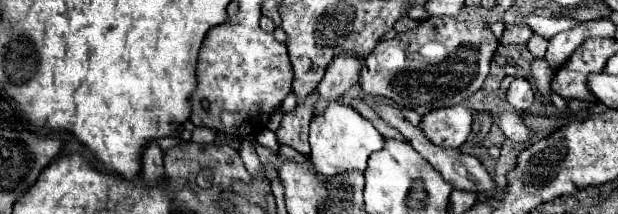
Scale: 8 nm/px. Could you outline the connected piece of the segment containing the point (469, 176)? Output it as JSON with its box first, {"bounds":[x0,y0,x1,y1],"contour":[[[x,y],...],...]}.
{"bounds":[374,105,494,191],"contour":[[[374,105],[374,111],[376,111],[378,117],[384,119],[390,127],[398,129],[398,131],[410,141],[410,145],[412,145],[412,147],[414,147],[414,149],[416,149],[416,151],[418,151],[418,153],[420,153],[420,155],[422,155],[434,169],[438,169],[438,171],[442,173],[442,177],[444,177],[448,183],[452,183],[454,189],[462,189],[462,191],[490,191],[490,189],[494,187],[494,181],[490,179],[490,175],[486,173],[484,165],[482,165],[476,157],[460,153],[460,151],[456,151],[456,149],[436,147],[432,141],[428,141],[428,139],[424,137],[424,133],[422,133],[420,127],[408,123],[408,121],[404,119],[402,111],[396,109],[396,107],[392,107],[392,105]]]}

